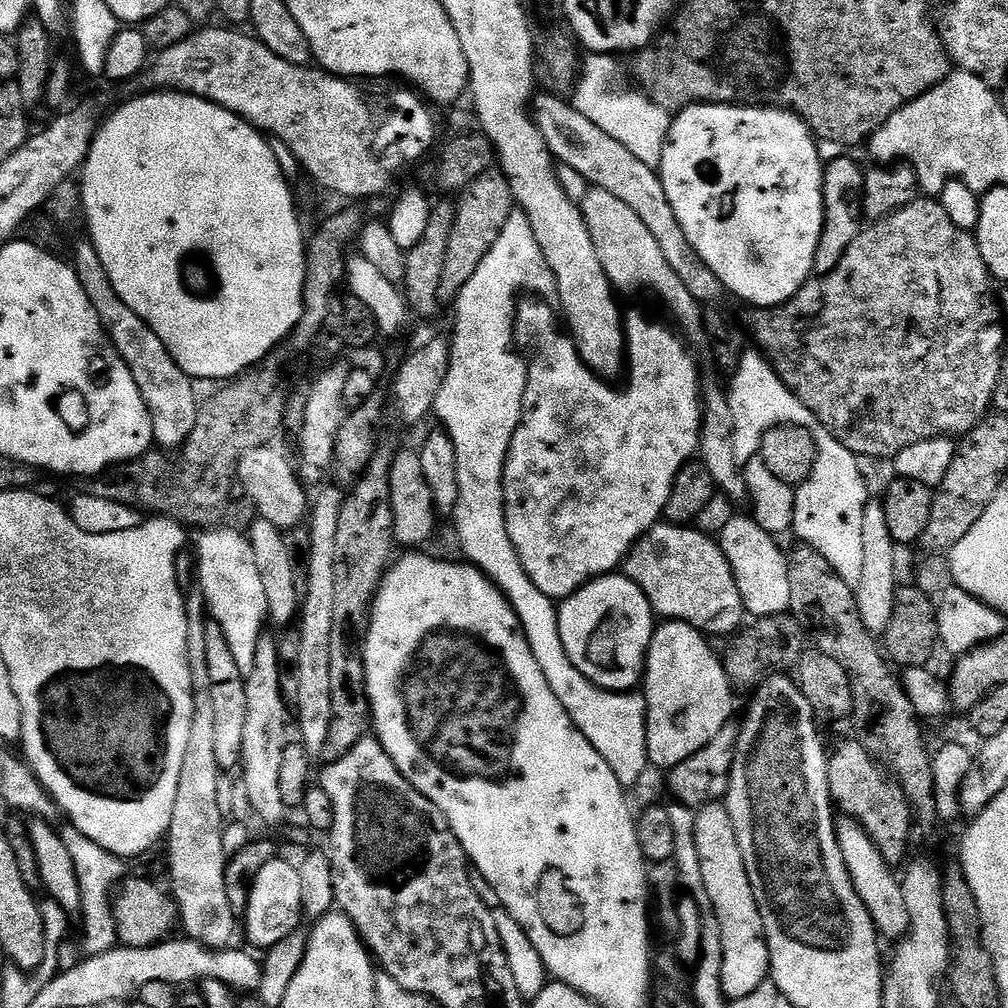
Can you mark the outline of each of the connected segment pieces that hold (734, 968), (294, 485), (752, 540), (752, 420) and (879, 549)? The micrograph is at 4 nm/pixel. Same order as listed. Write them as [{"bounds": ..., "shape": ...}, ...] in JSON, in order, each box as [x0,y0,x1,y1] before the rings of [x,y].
[{"bounds":[696,814,770,1001],"shape":[[[720,814],[713,828],[704,829],[704,826],[696,829],[696,845],[700,851],[702,876],[705,878],[706,891],[713,900],[713,912],[717,915],[718,924],[721,927],[722,958],[721,986],[729,1001],[738,998],[746,998],[748,992],[753,992],[761,982],[767,981],[770,976],[768,967],[768,941],[764,939],[764,923],[760,907],[756,905],[754,890],[748,881],[746,866],[742,862],[742,850],[738,846],[738,838],[734,834],[734,826],[728,821],[727,815]]]},{"bounds":[238,446,310,530],"shape":[[[276,446],[250,450],[240,459],[238,473],[239,487],[244,487],[250,503],[256,507],[255,515],[261,520],[273,523],[281,530],[296,530],[305,523],[310,512],[310,496],[308,498],[305,485],[302,483],[297,469],[276,449]]]},{"bounds":[718,516,791,618],"shape":[[[736,516],[724,524],[724,529],[718,535],[718,543],[730,562],[731,570],[738,582],[739,593],[745,611],[754,618],[778,616],[791,609],[790,602],[790,574],[787,557],[781,556],[774,548],[773,541],[758,522],[745,516]]]},{"bounds":[726,350,813,466],"shape":[[[744,350],[740,364],[731,374],[732,385],[727,385],[726,395],[730,402],[730,414],[734,414],[734,458],[742,466],[757,459],[760,439],[771,430],[783,424],[793,424],[796,428],[805,427],[804,420],[813,419],[812,411],[795,396],[782,382],[782,378],[768,363],[768,357],[759,350]]]},{"bounds":[854,502,898,634],"shape":[[[870,502],[866,506],[862,518],[862,578],[854,591],[858,602],[858,614],[862,614],[862,622],[866,626],[866,630],[873,634],[883,634],[890,626],[890,618],[894,614],[894,602],[896,601],[898,587],[898,581],[896,581],[896,552],[898,552],[898,546],[892,540],[890,526],[886,524],[886,510],[883,503]]]}]

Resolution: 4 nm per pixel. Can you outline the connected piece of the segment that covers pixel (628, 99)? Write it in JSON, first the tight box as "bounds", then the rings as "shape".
{"bounds":[574,54,673,169],"shape":[[[588,54],[583,57],[578,73],[579,83],[596,85],[574,97],[576,108],[586,114],[586,118],[590,118],[598,130],[606,130],[610,138],[622,142],[622,146],[626,146],[626,150],[630,150],[638,162],[646,162],[646,166],[659,169],[673,117],[639,90],[623,92],[620,88],[612,88],[616,80],[616,64],[612,60],[615,59],[608,54]]]}

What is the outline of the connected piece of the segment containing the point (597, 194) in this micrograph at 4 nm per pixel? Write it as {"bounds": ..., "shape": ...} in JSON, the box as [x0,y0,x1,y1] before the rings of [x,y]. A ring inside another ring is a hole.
{"bounds":[582,187,702,337],"shape":[[[589,187],[582,201],[582,211],[586,230],[590,230],[590,242],[594,242],[594,251],[602,261],[602,270],[606,270],[606,278],[612,283],[613,289],[621,293],[622,291],[640,292],[643,288],[648,292],[657,292],[668,303],[673,318],[680,323],[679,331],[689,332],[690,335],[699,337],[702,332],[702,305],[694,298],[694,294],[690,294],[690,290],[686,290],[686,286],[682,286],[682,278],[678,278],[678,274],[670,270],[670,262],[666,262],[666,257],[662,255],[662,246],[658,238],[654,238],[654,234],[646,230],[646,222],[642,222],[642,218],[638,218],[638,214],[634,214],[634,210],[630,210],[630,206],[622,202],[622,198],[614,198],[614,194],[609,194],[607,190],[601,188]]]}

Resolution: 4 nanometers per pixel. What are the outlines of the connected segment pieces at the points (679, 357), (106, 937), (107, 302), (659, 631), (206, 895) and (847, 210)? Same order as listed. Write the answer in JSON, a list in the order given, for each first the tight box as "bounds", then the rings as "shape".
[{"bounds":[504,298,704,602],"shape":[[[528,298],[516,310],[514,340],[517,345],[533,360],[527,361],[528,381],[524,395],[524,413],[520,419],[518,430],[510,442],[508,457],[504,463],[504,517],[506,530],[510,534],[510,542],[534,586],[542,590],[554,602],[563,602],[567,596],[573,596],[580,587],[597,576],[615,573],[624,563],[624,557],[632,547],[654,527],[663,517],[664,507],[672,493],[674,482],[685,464],[689,463],[700,451],[700,425],[704,422],[704,401],[702,399],[702,383],[700,384],[700,368],[692,357],[692,352],[679,340],[675,331],[671,332],[664,324],[647,324],[644,320],[629,319],[626,324],[626,376],[628,385],[619,392],[611,388],[592,369],[584,364],[576,342],[563,327],[556,325],[556,316],[552,313],[553,305],[540,298]]]},{"bounds":[62,827,125,957],"shape":[[[65,827],[62,835],[66,842],[66,850],[70,850],[70,858],[74,858],[74,870],[78,874],[80,886],[81,911],[84,916],[84,953],[85,957],[106,954],[117,947],[116,914],[114,911],[114,893],[118,885],[125,879],[125,861],[113,852],[107,852],[98,842],[86,838],[78,829]]]},{"bounds":[74,239,200,450],"shape":[[[91,239],[84,241],[76,248],[76,260],[74,259],[76,277],[82,282],[82,290],[86,290],[86,298],[90,298],[90,306],[98,314],[108,339],[116,347],[116,352],[126,362],[138,390],[148,407],[148,413],[152,419],[152,438],[161,449],[179,450],[196,425],[196,419],[200,413],[200,404],[196,400],[196,392],[192,389],[193,377],[187,376],[174,362],[172,355],[162,346],[162,338],[146,326],[126,302],[114,290],[114,282],[110,282],[110,274],[106,274],[106,266],[102,266],[102,258],[98,258],[98,250],[92,245]]]},{"bounds":[642,620,734,770],"shape":[[[670,620],[653,631],[652,641],[648,647],[648,662],[644,666],[642,695],[648,704],[648,729],[646,746],[648,747],[649,765],[656,764],[663,770],[678,767],[686,758],[698,754],[706,745],[733,719],[732,695],[734,689],[724,669],[724,661],[711,648],[709,637],[699,632],[694,626],[684,624],[681,620]]]},{"bounds":[168,591,238,950],"shape":[[[189,591],[188,664],[192,668],[192,691],[196,693],[196,710],[190,732],[190,746],[182,762],[182,778],[178,780],[178,798],[168,827],[168,866],[172,870],[170,895],[180,909],[183,935],[197,940],[206,948],[228,950],[236,936],[238,913],[226,898],[226,853],[224,851],[224,812],[220,809],[220,756],[216,753],[217,712],[212,701],[212,679],[206,658],[206,632],[210,623],[206,615],[204,594]]]},{"bounds":[813,156,865,277],"shape":[[[840,156],[823,165],[824,169],[824,225],[814,254],[813,273],[817,277],[828,276],[842,262],[846,250],[855,242],[865,223],[864,214],[864,173],[848,156]]]}]

